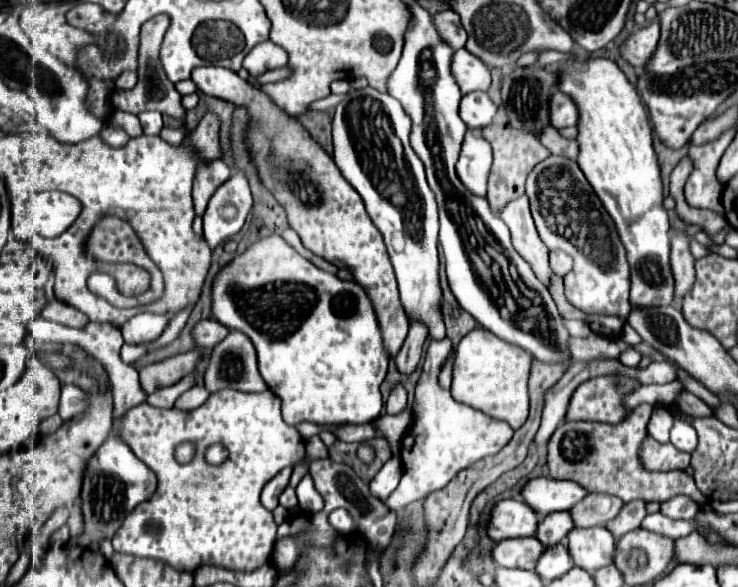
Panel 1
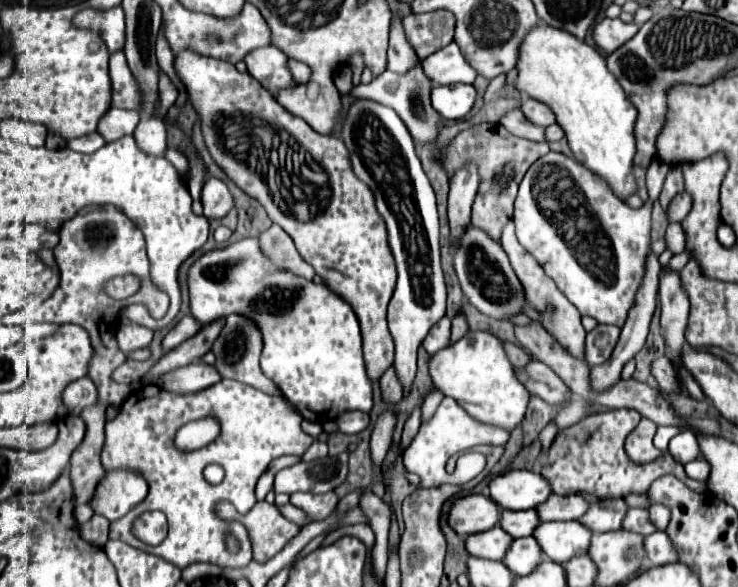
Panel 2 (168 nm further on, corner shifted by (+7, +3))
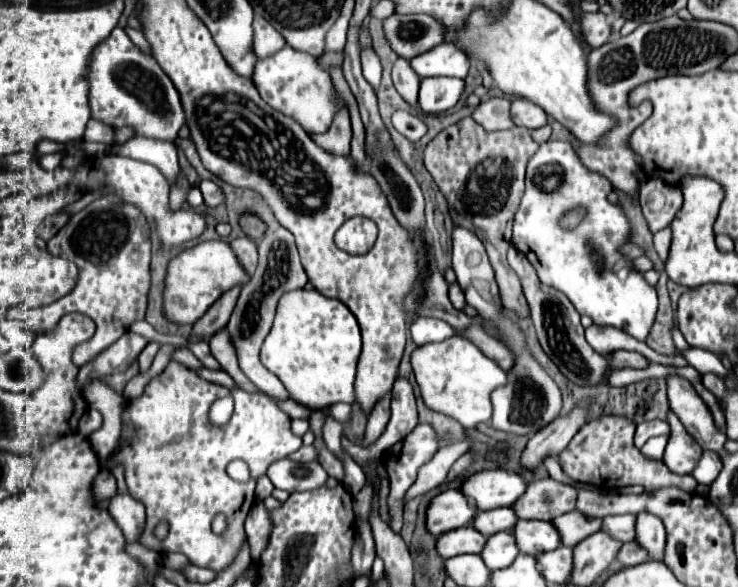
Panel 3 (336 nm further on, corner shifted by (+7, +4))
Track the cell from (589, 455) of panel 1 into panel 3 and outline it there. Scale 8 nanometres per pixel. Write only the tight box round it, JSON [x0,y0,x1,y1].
[559,416,697,492]

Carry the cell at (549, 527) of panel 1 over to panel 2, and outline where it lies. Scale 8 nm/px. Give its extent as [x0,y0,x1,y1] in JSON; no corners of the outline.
[499,509,539,537]

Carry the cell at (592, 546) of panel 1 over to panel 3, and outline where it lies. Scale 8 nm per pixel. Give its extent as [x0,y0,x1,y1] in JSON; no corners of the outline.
[513,520,561,556]

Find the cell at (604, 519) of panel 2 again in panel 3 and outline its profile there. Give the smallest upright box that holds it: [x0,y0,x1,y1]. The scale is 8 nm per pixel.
[553,510,601,546]

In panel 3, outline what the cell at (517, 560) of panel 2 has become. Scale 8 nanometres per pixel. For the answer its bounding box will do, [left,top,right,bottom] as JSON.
[481,532,519,570]

